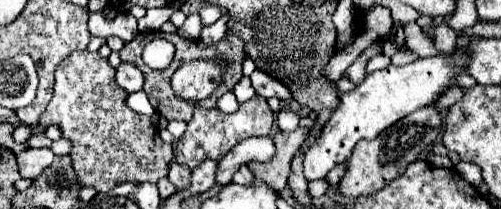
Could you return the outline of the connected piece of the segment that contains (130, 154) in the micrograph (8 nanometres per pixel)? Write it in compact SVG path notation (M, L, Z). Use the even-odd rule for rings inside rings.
M88 50L74 52L72 58L66 58L56 68L54 96L40 118L40 124L44 126L52 126L52 124L60 126L62 134L74 142L70 158L72 158L72 166L76 168L76 176L82 182L82 186L94 186L98 192L108 192L122 182L156 184L160 178L166 176L168 164L172 160L172 146L160 140L150 118L132 112L124 104L126 92L114 82L114 74L116 70L100 54L90 54Z

